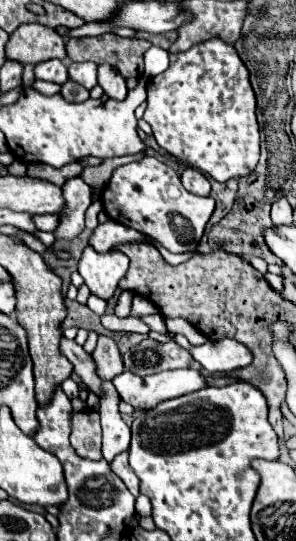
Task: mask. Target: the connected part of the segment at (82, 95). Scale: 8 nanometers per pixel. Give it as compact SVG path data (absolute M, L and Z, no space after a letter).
M68 79L62 89L60 89L60 95L66 99L66 101L86 101L90 97L90 93L82 87L82 85L76 85L72 79Z

